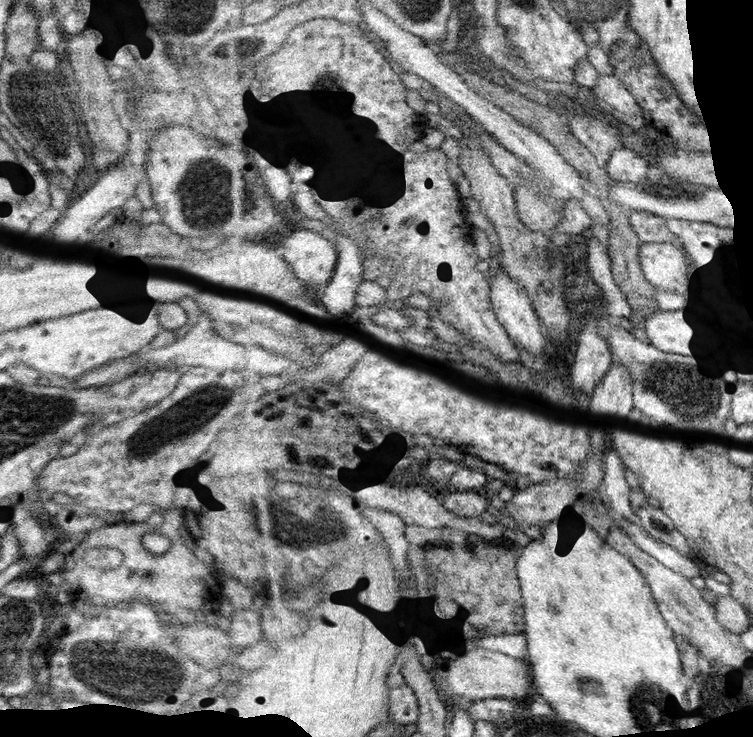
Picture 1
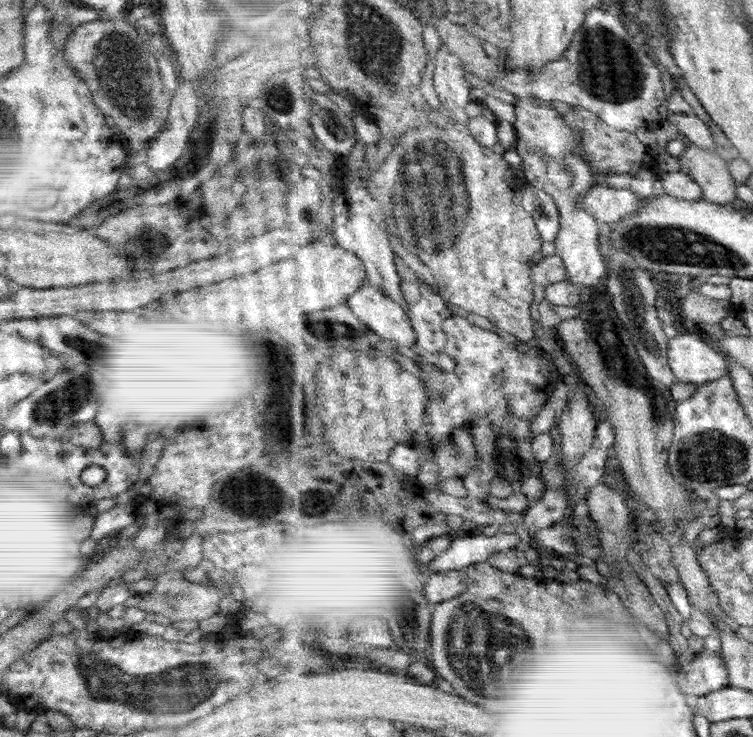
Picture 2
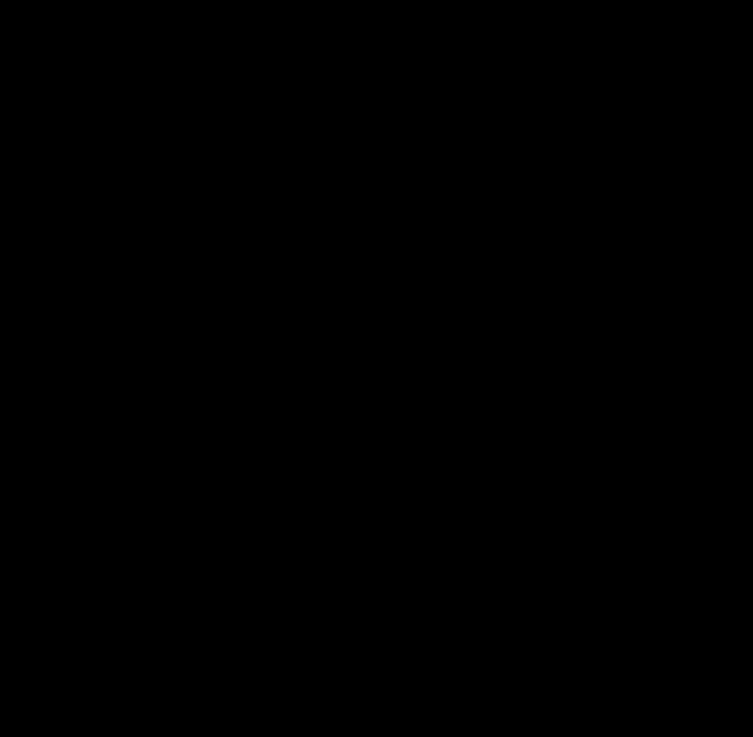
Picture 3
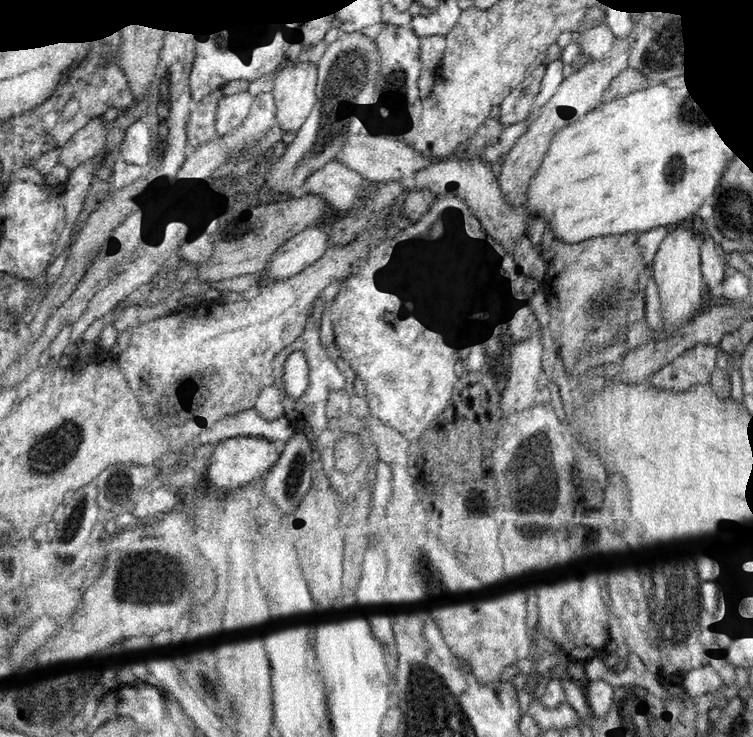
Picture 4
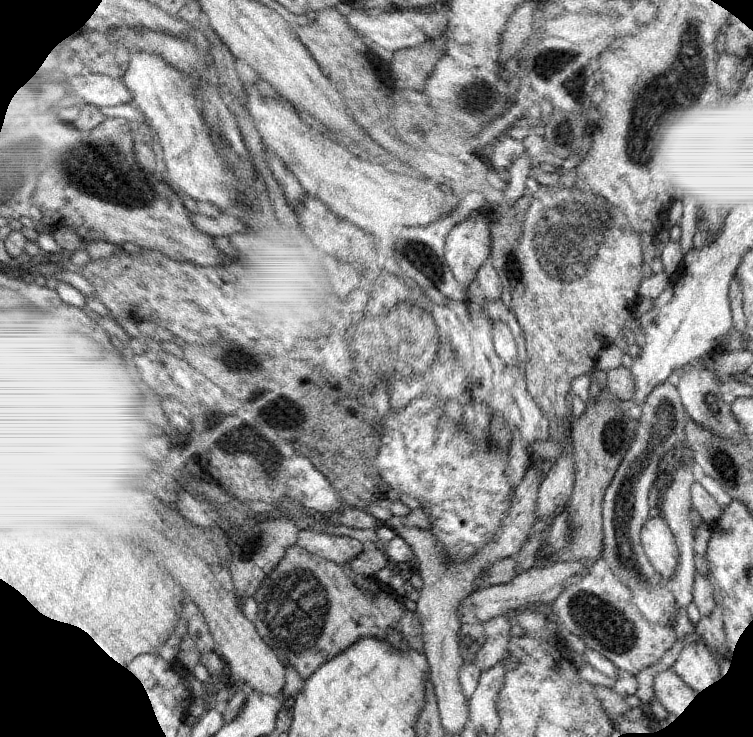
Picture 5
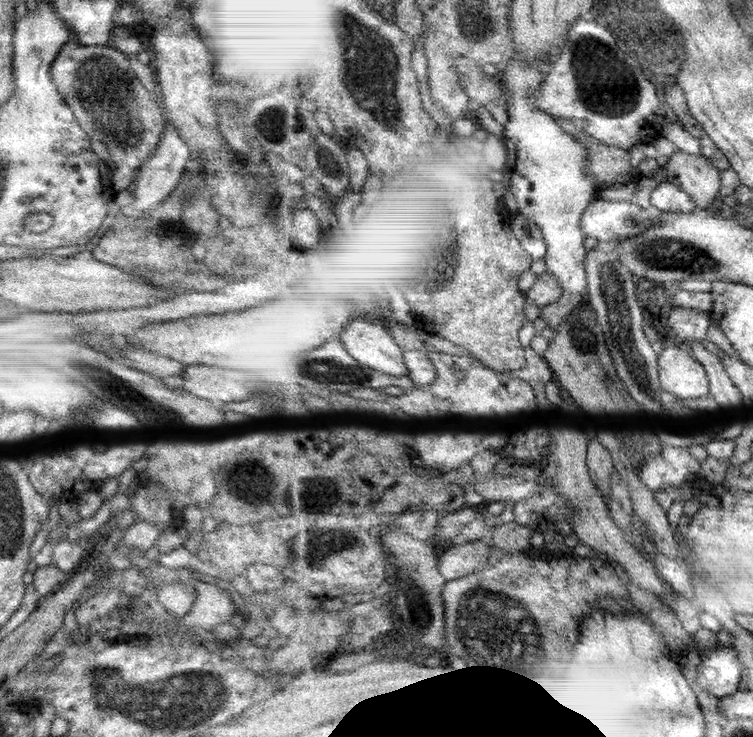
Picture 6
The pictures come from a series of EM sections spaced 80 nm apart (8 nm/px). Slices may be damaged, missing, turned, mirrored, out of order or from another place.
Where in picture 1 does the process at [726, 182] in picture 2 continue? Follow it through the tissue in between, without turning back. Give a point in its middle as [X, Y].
[609, 88]

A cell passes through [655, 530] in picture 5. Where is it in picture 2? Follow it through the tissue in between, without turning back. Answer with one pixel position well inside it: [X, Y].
[695, 362]

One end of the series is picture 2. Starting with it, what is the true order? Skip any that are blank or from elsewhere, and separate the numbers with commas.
2, 6, 5, 4, 1

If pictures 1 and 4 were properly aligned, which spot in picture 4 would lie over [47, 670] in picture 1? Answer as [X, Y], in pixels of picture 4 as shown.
[682, 673]

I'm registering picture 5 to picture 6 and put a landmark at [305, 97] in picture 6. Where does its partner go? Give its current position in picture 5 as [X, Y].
[599, 64]

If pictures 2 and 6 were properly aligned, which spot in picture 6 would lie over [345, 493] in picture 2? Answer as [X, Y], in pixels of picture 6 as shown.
[347, 481]

